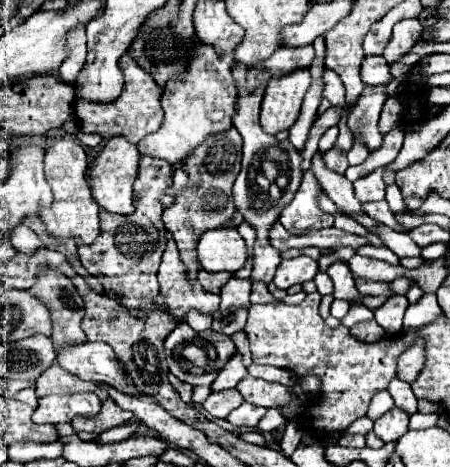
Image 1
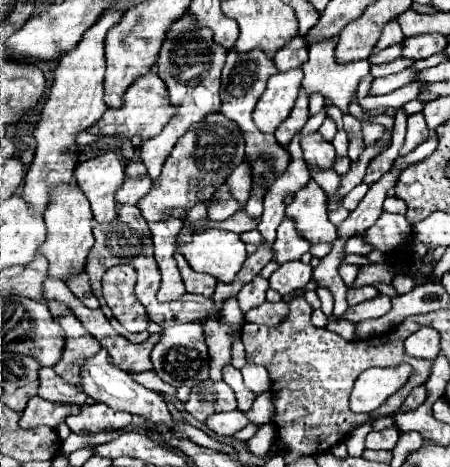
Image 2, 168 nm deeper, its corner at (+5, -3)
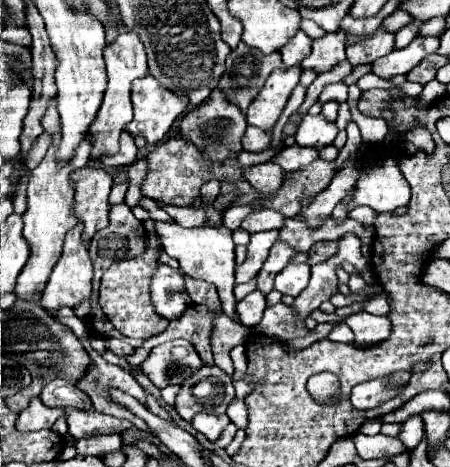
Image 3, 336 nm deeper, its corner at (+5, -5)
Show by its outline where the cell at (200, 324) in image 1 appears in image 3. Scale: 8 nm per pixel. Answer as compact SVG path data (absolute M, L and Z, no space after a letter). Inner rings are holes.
M108 337L106 339L106 349L110 349L114 355L118 355L118 357L130 357L136 349L132 347L132 345L128 345L126 341L122 341L122 339L114 339L114 337Z

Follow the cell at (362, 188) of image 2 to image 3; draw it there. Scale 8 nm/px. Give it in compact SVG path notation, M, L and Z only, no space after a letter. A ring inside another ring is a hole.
M354 207L352 211L348 211L348 217L350 219L356 219L358 223L362 223L364 227L372 227L374 225L374 219L376 219L376 211L374 209L370 209L370 207Z

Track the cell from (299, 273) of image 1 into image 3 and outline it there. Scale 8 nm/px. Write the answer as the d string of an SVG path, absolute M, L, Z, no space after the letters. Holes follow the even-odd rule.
M288 263L274 281L274 289L278 289L282 295L300 295L310 279L310 265L308 263Z

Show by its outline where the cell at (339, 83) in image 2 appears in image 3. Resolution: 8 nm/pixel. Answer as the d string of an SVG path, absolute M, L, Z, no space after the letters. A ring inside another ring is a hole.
M344 31L328 33L322 39L312 41L312 53L302 61L302 69L312 69L318 75L324 71L330 71L332 67L336 67L346 59L344 47L346 47Z

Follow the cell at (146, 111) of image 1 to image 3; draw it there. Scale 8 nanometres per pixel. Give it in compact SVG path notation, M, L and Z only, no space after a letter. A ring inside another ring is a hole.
M152 75L136 79L132 83L134 119L126 125L126 131L136 137L142 135L150 145L164 139L172 123L188 109L188 99L162 87Z

